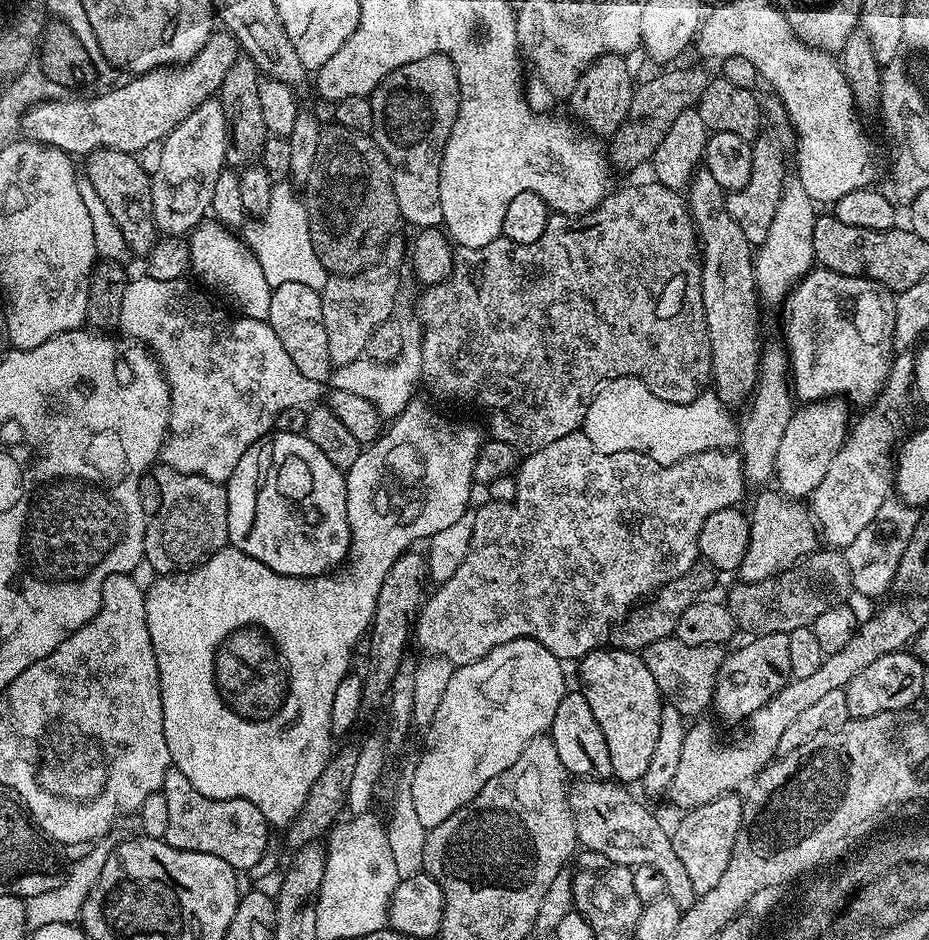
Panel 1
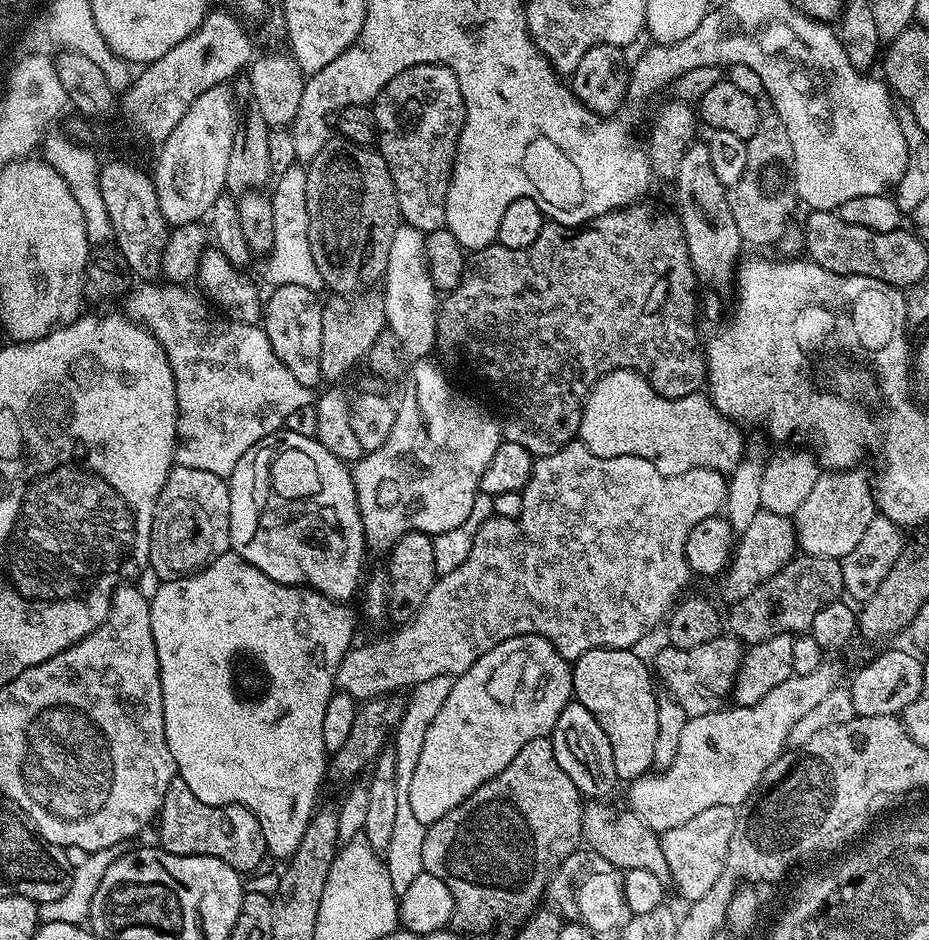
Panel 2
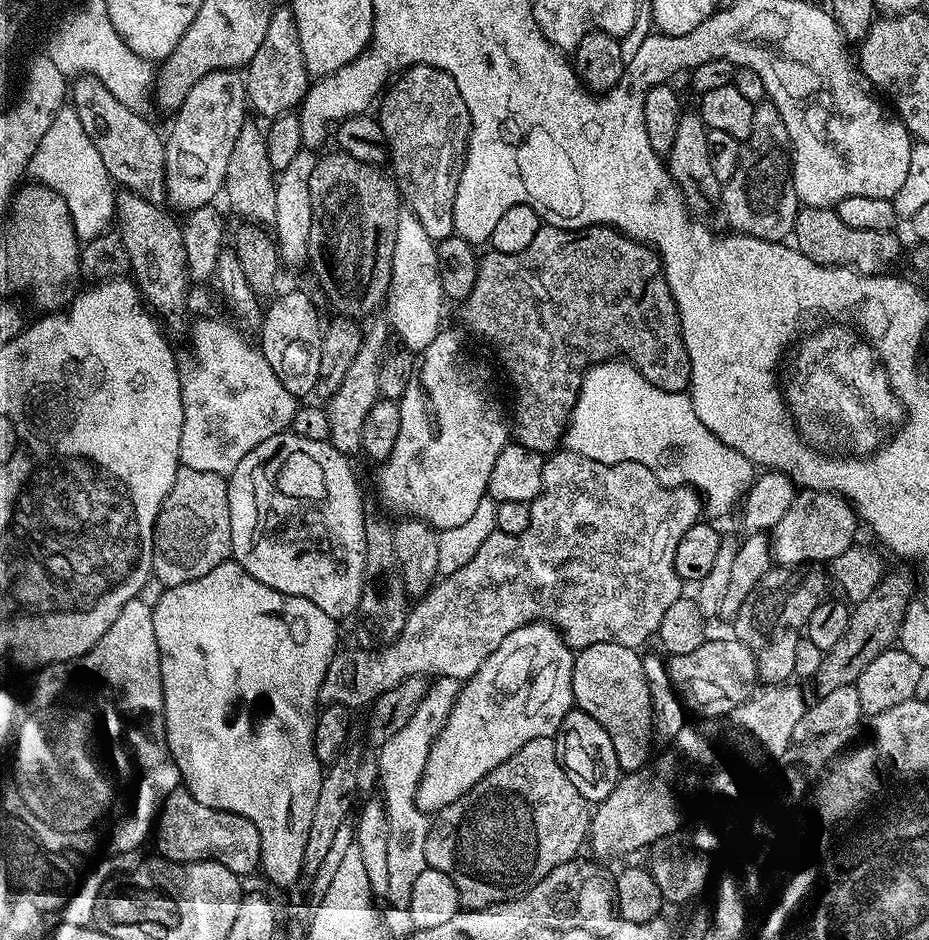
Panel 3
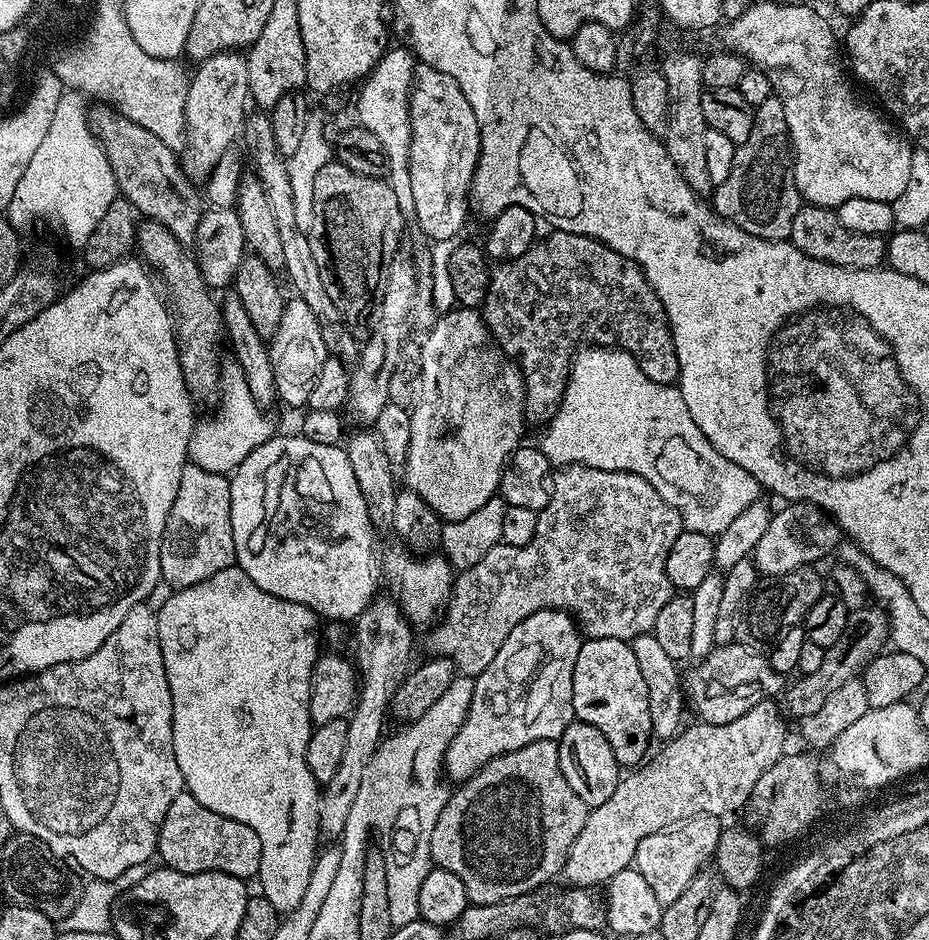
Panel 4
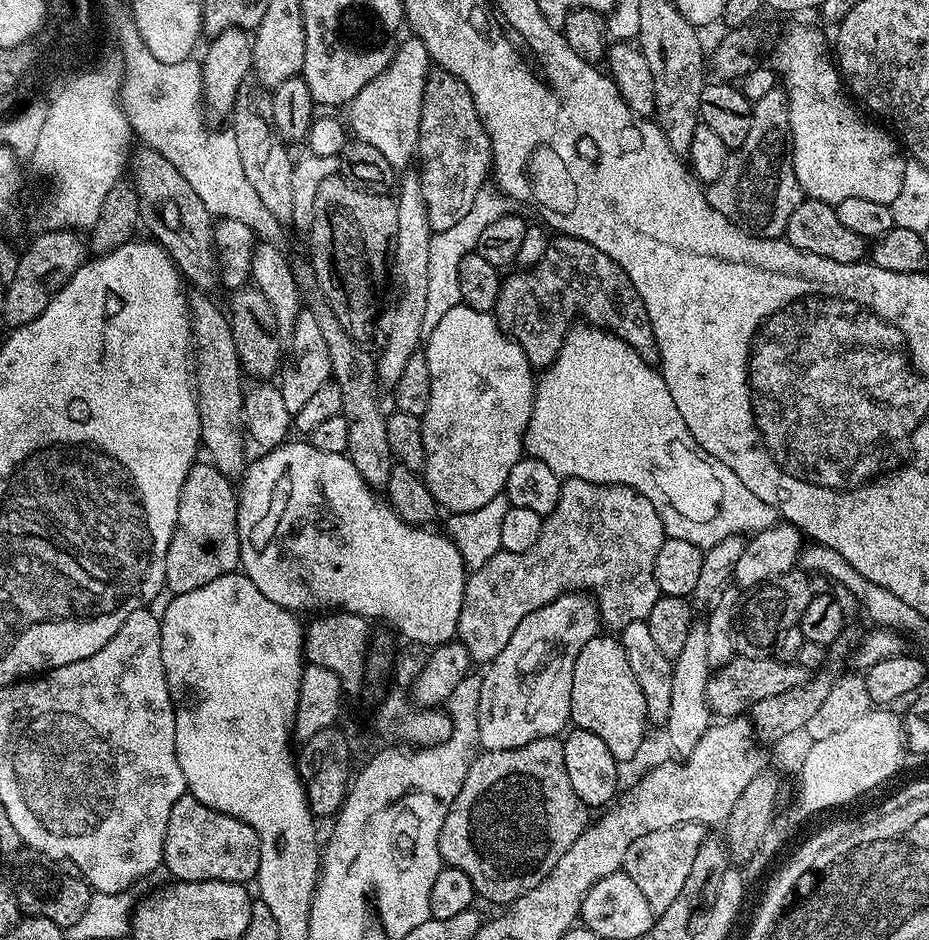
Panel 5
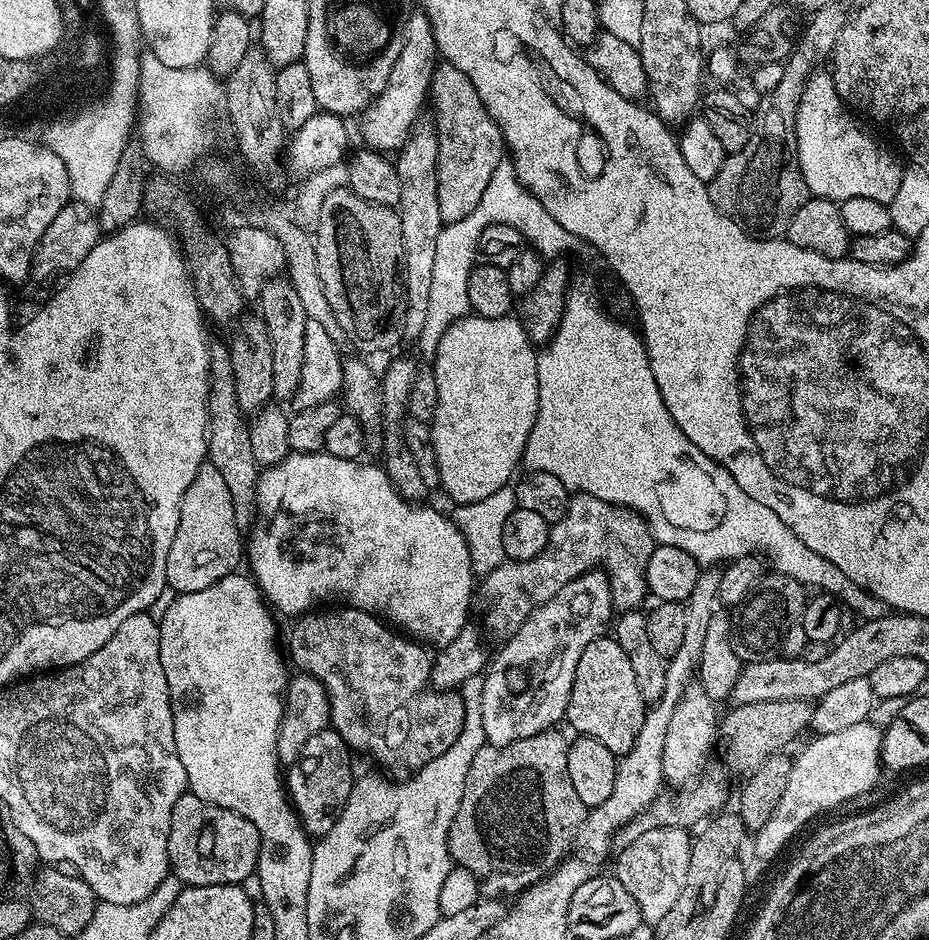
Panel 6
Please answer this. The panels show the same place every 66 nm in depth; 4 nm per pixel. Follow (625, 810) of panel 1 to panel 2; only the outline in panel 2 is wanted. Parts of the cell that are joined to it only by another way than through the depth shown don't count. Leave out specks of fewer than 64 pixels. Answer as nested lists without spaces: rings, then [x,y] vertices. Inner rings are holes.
[[[592,802],[585,807],[583,843],[593,852],[602,854],[606,862],[618,869],[650,870],[650,874],[658,874],[660,880],[667,881],[669,875],[666,854],[662,854],[660,836],[653,832],[650,826],[646,826],[646,822],[642,822],[642,818],[638,818],[635,812],[619,812],[618,809],[604,803],[608,802]]]

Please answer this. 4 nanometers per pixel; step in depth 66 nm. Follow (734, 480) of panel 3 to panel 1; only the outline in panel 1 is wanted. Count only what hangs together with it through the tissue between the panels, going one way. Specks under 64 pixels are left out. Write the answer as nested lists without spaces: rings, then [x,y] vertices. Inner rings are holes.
[[[623,376],[617,380],[609,380],[592,397],[582,431],[586,438],[600,452],[618,454],[619,452],[643,452],[654,462],[659,464],[676,464],[682,458],[690,458],[699,452],[714,452],[717,450],[732,450],[740,443],[741,425],[731,416],[729,407],[716,396],[715,391],[706,390],[694,402],[689,404],[675,404],[658,398],[633,376]]]

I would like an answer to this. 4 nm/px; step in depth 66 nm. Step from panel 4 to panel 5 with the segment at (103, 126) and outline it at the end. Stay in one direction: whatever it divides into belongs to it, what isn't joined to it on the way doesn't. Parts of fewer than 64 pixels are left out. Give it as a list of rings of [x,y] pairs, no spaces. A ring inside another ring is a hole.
[[[145,146],[138,148],[130,156],[130,161],[132,160],[132,177],[130,177],[130,183],[136,188],[138,202],[140,203],[139,223],[144,228],[146,226],[153,232],[149,233],[154,237],[157,244],[161,244],[165,248],[168,252],[168,257],[176,263],[176,269],[179,270],[181,277],[195,291],[205,294],[211,293],[211,288],[214,286],[217,287],[218,284],[216,243],[212,240],[214,217],[207,212],[198,195],[194,194],[194,189],[190,186],[190,183],[186,182],[186,178],[162,154],[156,153],[154,149]]]

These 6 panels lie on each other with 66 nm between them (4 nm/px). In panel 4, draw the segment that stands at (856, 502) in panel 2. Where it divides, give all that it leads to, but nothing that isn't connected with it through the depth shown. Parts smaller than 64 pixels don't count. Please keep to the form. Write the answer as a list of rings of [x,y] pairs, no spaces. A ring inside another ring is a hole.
[[[792,502],[781,512],[773,511],[766,534],[759,539],[755,549],[751,552],[757,573],[765,577],[781,576],[793,572],[795,568],[807,568],[815,565],[815,560],[823,558],[827,552],[836,548],[836,543],[842,540],[842,533],[825,513],[812,504]]]

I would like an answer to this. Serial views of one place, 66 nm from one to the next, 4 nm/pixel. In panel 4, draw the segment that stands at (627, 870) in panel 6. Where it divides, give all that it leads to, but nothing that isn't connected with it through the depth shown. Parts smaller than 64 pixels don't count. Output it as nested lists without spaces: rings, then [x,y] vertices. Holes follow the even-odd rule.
[[[695,816],[658,834],[650,834],[650,838],[642,838],[642,842],[638,842],[634,866],[638,874],[646,878],[646,883],[654,890],[660,904],[677,901],[691,880],[702,872],[705,867],[703,864],[713,859],[721,831],[721,817]]]

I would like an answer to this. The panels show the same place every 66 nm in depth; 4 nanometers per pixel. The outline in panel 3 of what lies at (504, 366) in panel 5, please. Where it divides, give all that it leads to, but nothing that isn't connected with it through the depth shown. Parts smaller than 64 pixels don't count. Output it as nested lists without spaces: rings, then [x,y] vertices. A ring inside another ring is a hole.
[[[445,327],[434,342],[419,353],[418,371],[398,403],[398,442],[394,442],[394,450],[376,472],[376,492],[381,502],[389,508],[389,513],[397,512],[400,518],[424,520],[437,530],[462,526],[462,522],[468,521],[474,510],[478,510],[478,502],[488,496],[494,461],[510,443],[510,420],[504,417],[504,408],[487,374],[468,365],[464,357],[464,340],[454,329]]]

